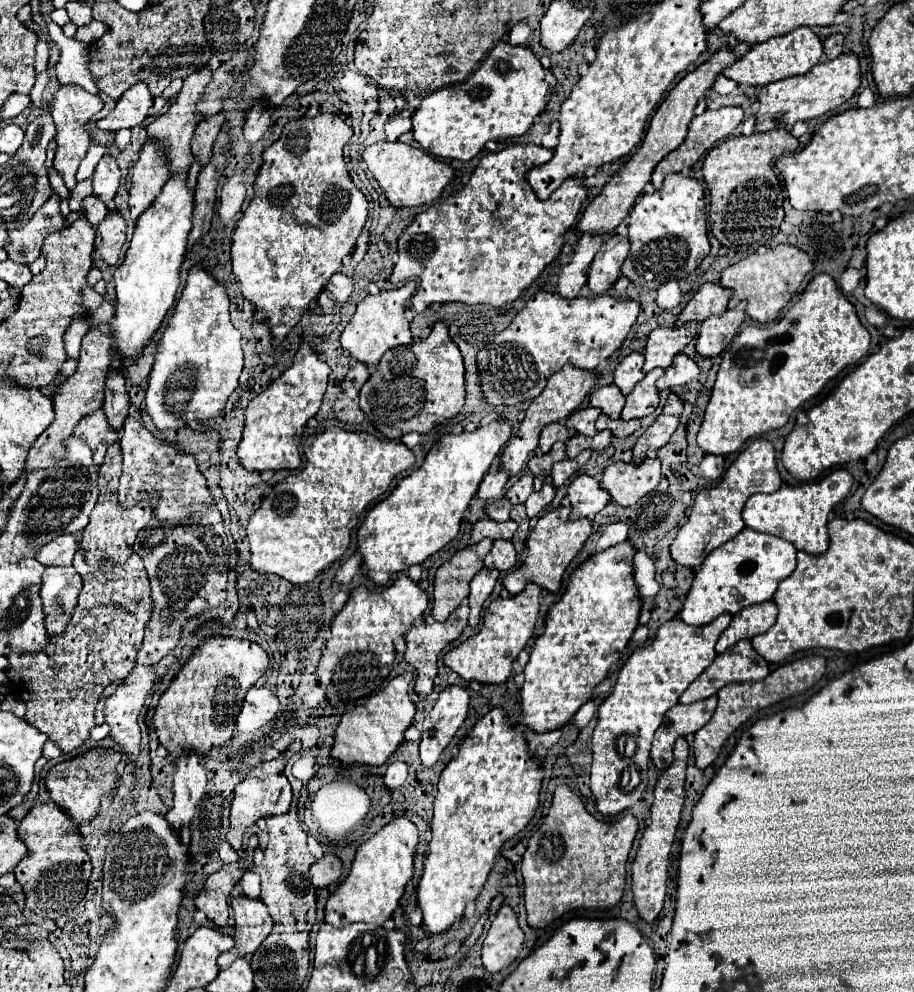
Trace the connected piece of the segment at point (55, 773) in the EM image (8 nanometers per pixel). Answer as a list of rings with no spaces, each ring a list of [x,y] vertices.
[[[91,749],[87,753],[81,753],[69,761],[63,761],[59,765],[55,765],[45,779],[45,785],[51,793],[51,799],[69,813],[69,817],[73,819],[73,823],[81,823],[87,819],[93,819],[101,807],[101,801],[105,797],[111,797],[119,777],[117,777],[117,763],[121,761],[121,753],[113,751],[113,749]]]

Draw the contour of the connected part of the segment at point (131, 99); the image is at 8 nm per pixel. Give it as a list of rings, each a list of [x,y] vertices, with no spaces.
[[[137,83],[131,89],[123,93],[123,97],[117,101],[113,111],[99,119],[95,125],[103,131],[119,131],[119,129],[131,129],[135,125],[141,125],[145,117],[149,115],[149,109],[153,107],[153,97],[145,83]]]

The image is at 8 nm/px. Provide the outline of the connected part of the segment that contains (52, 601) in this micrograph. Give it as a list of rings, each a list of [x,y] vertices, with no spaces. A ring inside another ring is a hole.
[[[45,567],[39,595],[43,601],[45,629],[49,635],[61,633],[71,621],[81,585],[81,577],[75,573],[73,567]]]

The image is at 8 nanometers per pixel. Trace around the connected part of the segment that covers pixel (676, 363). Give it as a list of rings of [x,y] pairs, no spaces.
[[[679,353],[673,359],[671,367],[665,371],[665,375],[657,381],[657,387],[659,387],[659,391],[681,387],[681,385],[693,381],[697,375],[699,375],[699,367],[695,365],[695,361],[689,359],[685,353]]]

